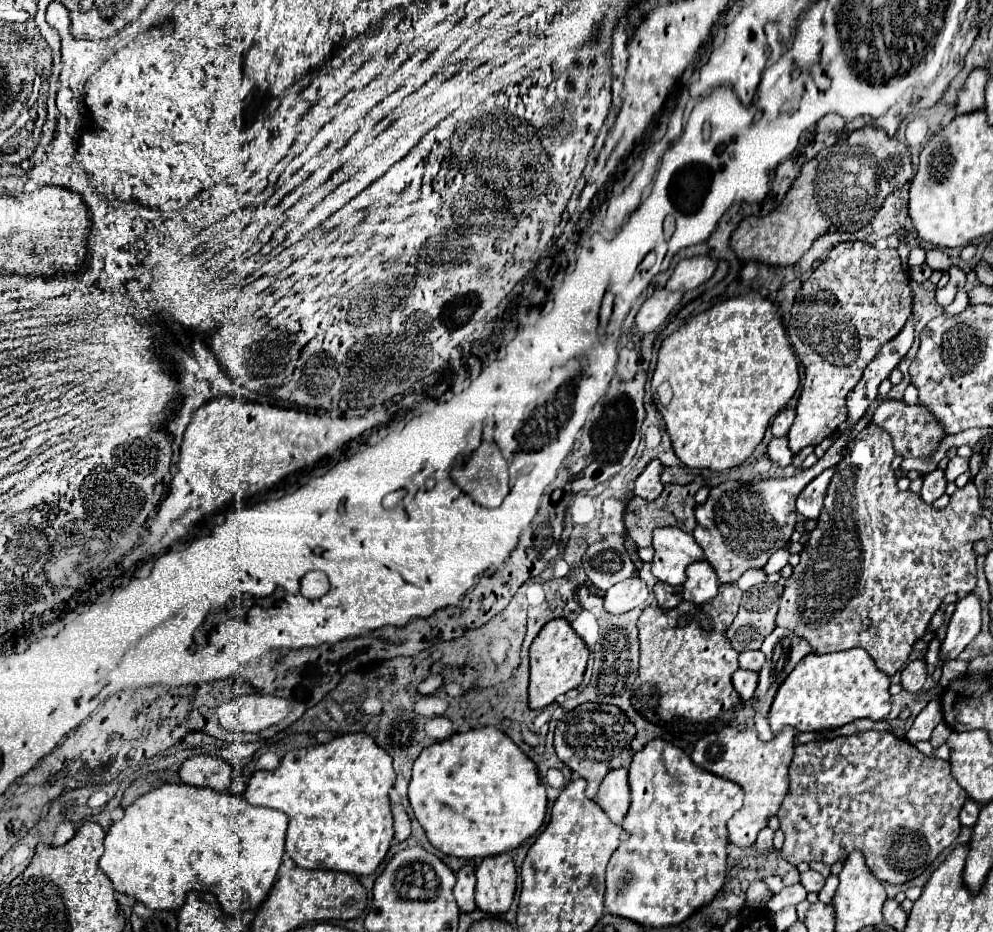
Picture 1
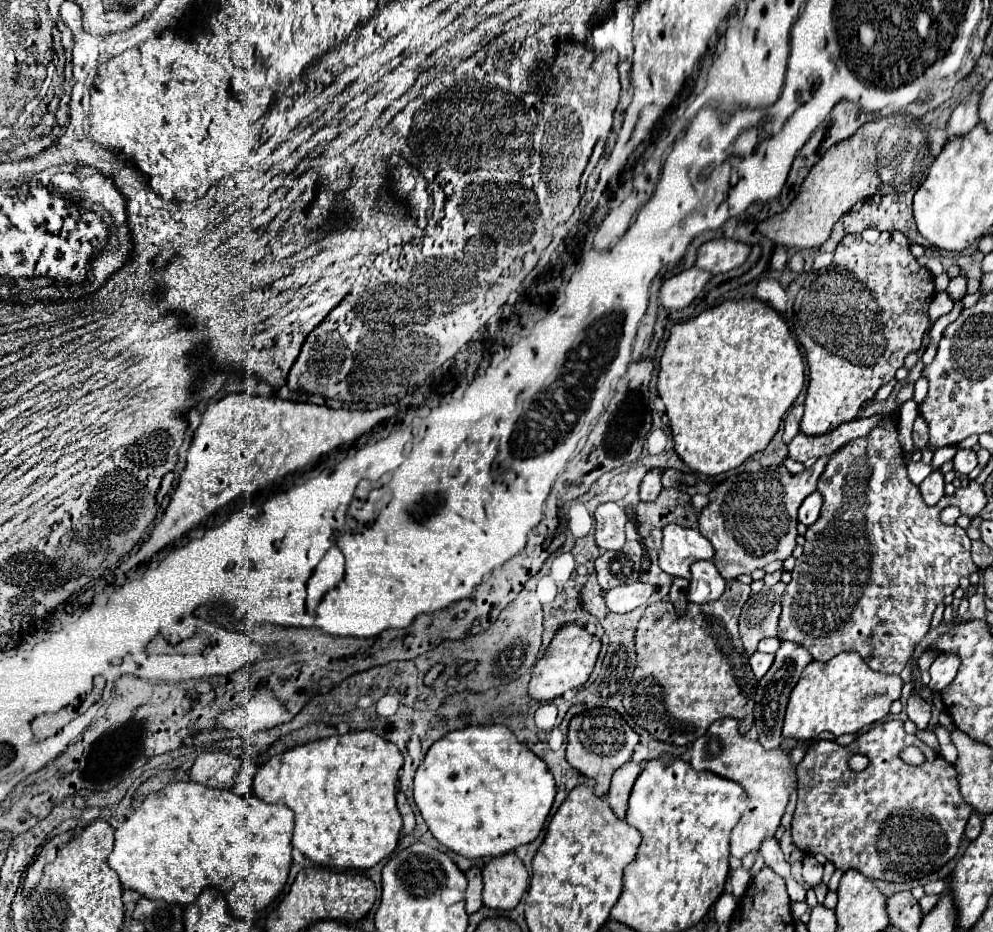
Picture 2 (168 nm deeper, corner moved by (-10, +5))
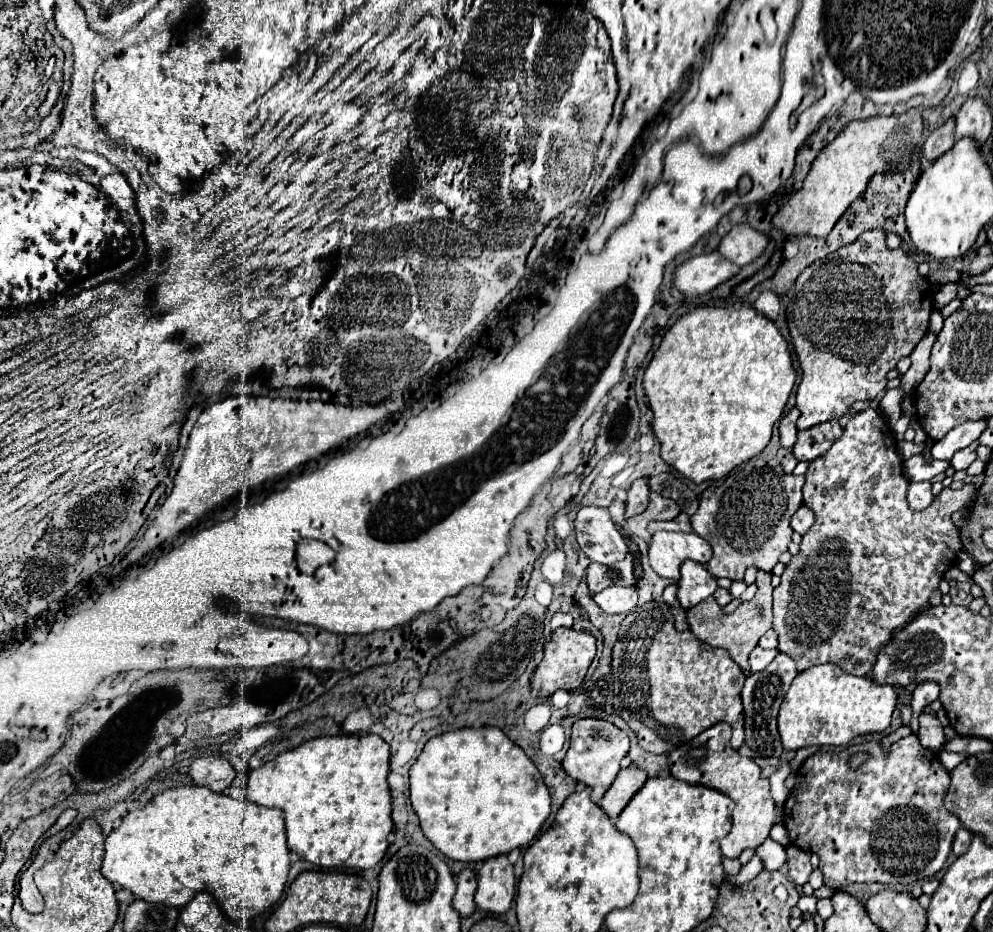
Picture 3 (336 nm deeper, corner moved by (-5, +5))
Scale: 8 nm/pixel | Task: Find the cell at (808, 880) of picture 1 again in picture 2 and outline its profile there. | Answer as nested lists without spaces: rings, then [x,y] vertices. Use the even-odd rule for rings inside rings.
[[[805,855],[803,857],[803,879],[805,879],[805,883],[809,887],[815,887],[817,883],[821,883],[821,875],[823,875],[823,865],[819,865],[813,855]]]

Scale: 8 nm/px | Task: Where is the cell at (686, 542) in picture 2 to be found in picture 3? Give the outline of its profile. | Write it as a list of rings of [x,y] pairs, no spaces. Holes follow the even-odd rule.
[[[656,531],[650,543],[650,565],[660,577],[680,579],[680,565],[686,559],[706,565],[712,557],[710,545],[696,533]]]

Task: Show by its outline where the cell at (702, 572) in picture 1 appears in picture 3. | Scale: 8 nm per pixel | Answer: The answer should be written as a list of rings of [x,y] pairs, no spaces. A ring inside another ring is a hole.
[[[684,561],[680,571],[682,577],[678,581],[678,601],[684,609],[698,605],[718,589],[716,579],[706,571],[706,567],[700,567],[696,561]]]

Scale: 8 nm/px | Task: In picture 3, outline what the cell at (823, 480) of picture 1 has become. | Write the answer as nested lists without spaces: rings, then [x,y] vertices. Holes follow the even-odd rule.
[[[802,505],[802,507],[796,511],[796,515],[792,515],[792,529],[794,529],[796,533],[800,533],[800,535],[804,535],[804,533],[810,529],[812,523],[814,523],[814,513],[812,513],[812,509],[808,509],[806,505]]]

